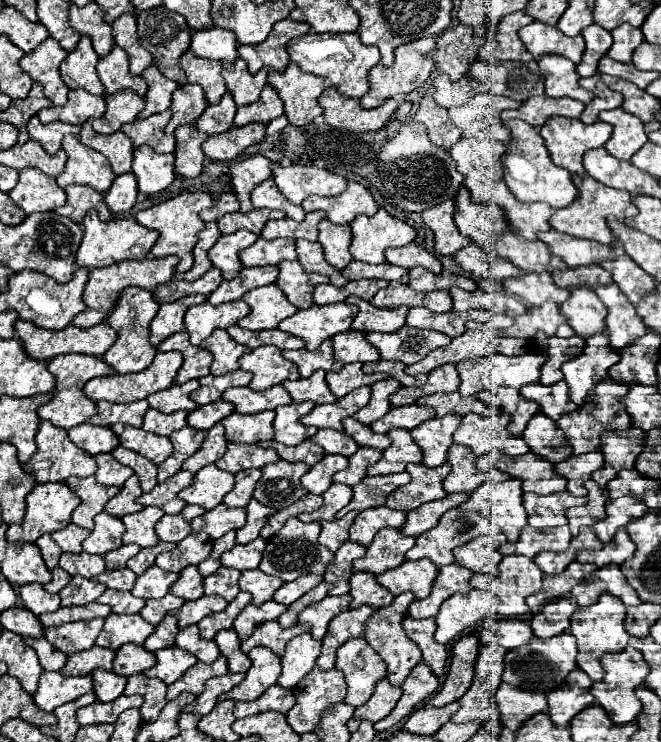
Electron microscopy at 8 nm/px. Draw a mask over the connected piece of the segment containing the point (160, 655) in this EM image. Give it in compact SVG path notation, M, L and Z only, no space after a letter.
M170 646L170 648L156 652L156 660L158 660L156 666L152 666L148 672L144 672L144 676L158 678L166 684L176 682L190 666L194 666L198 662L194 654L190 654L178 646Z

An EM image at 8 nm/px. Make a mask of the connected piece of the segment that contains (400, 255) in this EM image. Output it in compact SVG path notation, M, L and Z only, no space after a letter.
M410 242L408 246L402 246L402 248L388 248L386 260L396 266L402 266L406 270L410 270L414 266L422 266L434 274L440 274L440 270L442 270L440 260L436 256L432 256L424 246L414 244L414 242Z

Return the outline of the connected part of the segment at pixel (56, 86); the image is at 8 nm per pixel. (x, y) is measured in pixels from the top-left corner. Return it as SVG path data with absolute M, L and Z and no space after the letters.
M48 38L36 50L24 54L24 58L20 60L22 70L34 82L40 82L44 86L44 96L52 100L54 106L62 106L68 100L66 96L70 88L62 82L58 72L58 66L66 58L66 54L68 52L54 38Z

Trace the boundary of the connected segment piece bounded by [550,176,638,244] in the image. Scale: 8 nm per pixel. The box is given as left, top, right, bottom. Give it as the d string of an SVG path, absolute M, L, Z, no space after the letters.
M574 176L574 180L576 180L576 186L580 188L580 196L572 202L572 206L562 208L562 210L554 210L554 214L550 218L550 226L564 232L564 234L576 236L576 238L588 238L588 240L612 244L616 240L616 236L608 228L606 218L610 214L614 214L618 220L626 220L628 216L630 218L636 216L638 208L632 202L632 194L626 192L626 190L616 190L616 188L610 188L610 186L604 186L602 182L594 180L592 176L584 176L584 178Z

